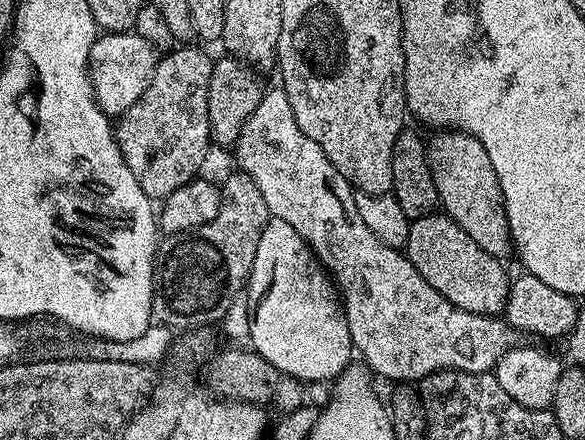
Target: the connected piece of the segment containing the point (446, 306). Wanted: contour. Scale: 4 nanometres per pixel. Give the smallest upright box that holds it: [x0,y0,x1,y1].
[233,88,516,384]

